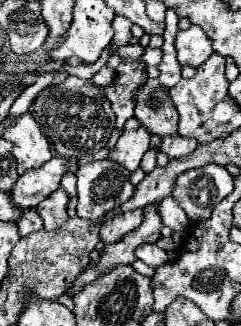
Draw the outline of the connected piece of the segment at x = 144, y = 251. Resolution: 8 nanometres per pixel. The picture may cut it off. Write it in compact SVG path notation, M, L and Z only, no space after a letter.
M147 243L143 247L137 247L135 255L137 255L137 259L141 259L143 263L147 263L151 267L159 267L159 265L163 265L167 261L165 251L159 249L155 243Z

